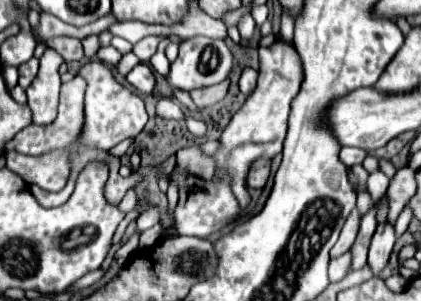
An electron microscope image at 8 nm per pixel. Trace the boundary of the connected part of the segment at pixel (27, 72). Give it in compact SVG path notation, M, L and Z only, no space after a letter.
M32 58L30 62L24 62L24 64L18 68L18 84L26 90L26 88L32 84L32 80L36 78L36 74L38 74L38 60Z

